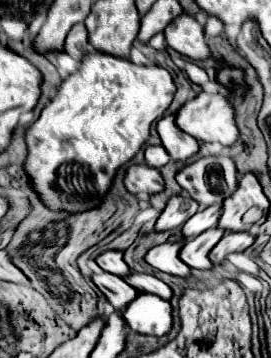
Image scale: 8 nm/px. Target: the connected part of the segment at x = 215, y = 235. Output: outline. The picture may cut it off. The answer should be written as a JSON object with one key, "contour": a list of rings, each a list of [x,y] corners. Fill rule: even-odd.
{"contour":[[[209,228],[207,232],[199,234],[197,238],[191,238],[185,242],[183,250],[181,250],[181,260],[191,266],[191,268],[199,268],[199,270],[207,270],[213,268],[213,262],[209,260],[209,252],[213,250],[213,246],[225,236],[225,230],[221,228]]]}

